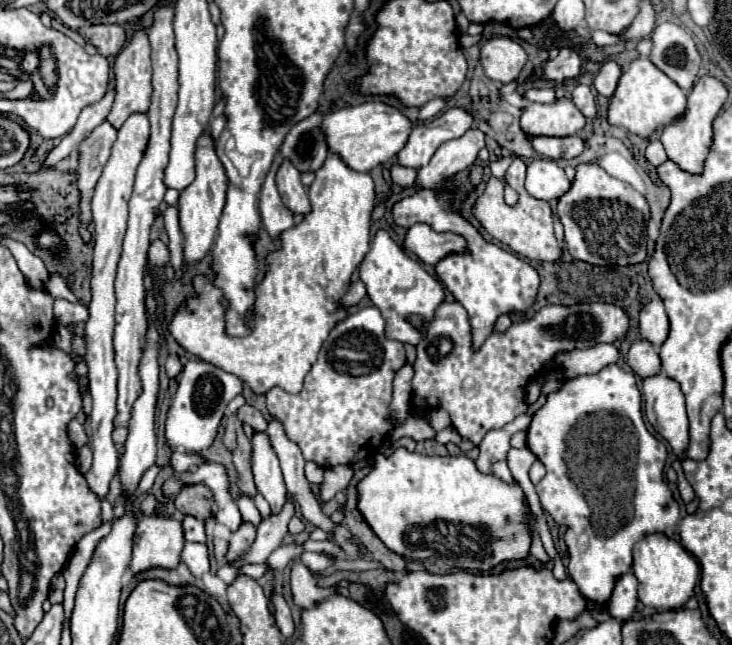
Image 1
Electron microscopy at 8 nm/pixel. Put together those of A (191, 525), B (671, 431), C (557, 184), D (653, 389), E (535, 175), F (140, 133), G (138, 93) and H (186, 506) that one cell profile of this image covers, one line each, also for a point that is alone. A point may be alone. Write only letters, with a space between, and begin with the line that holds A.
A
B D
C E
F
G
H

